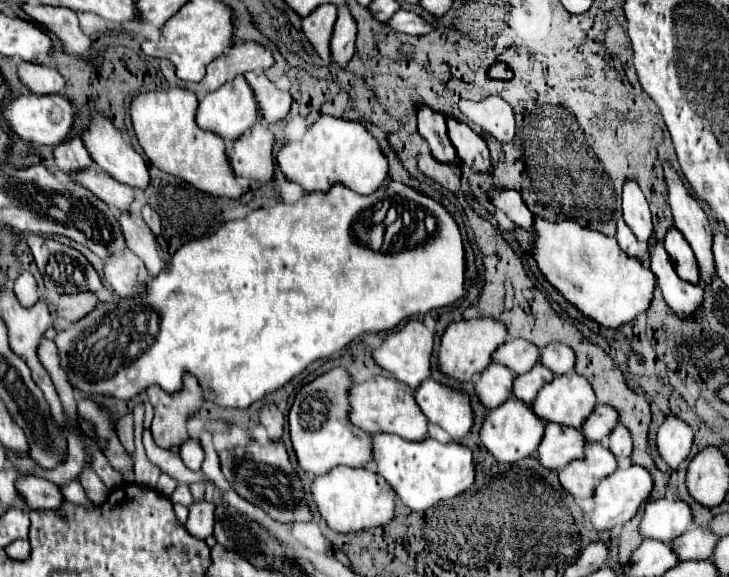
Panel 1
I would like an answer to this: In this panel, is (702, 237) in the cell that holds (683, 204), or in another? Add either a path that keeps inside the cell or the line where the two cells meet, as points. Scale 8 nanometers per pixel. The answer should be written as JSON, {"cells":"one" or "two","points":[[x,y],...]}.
{"cells":"one","points":[[693,221]]}

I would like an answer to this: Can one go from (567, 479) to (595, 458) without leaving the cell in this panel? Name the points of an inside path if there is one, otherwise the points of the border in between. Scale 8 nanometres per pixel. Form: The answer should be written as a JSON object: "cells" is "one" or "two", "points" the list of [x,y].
{"cells":"one","points":[[584,472]]}

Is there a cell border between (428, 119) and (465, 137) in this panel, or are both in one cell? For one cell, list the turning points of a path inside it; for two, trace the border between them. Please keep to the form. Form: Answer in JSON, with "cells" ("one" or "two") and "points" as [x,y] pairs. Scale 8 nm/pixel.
{"cells":"two","points":[[445,116],[447,134],[450,143],[452,143],[453,148],[457,151],[457,156],[461,161],[461,165]]}

